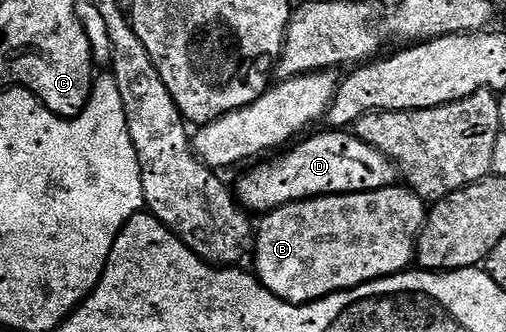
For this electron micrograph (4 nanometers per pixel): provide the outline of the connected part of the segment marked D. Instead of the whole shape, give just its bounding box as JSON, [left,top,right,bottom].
[238,131,397,214]

